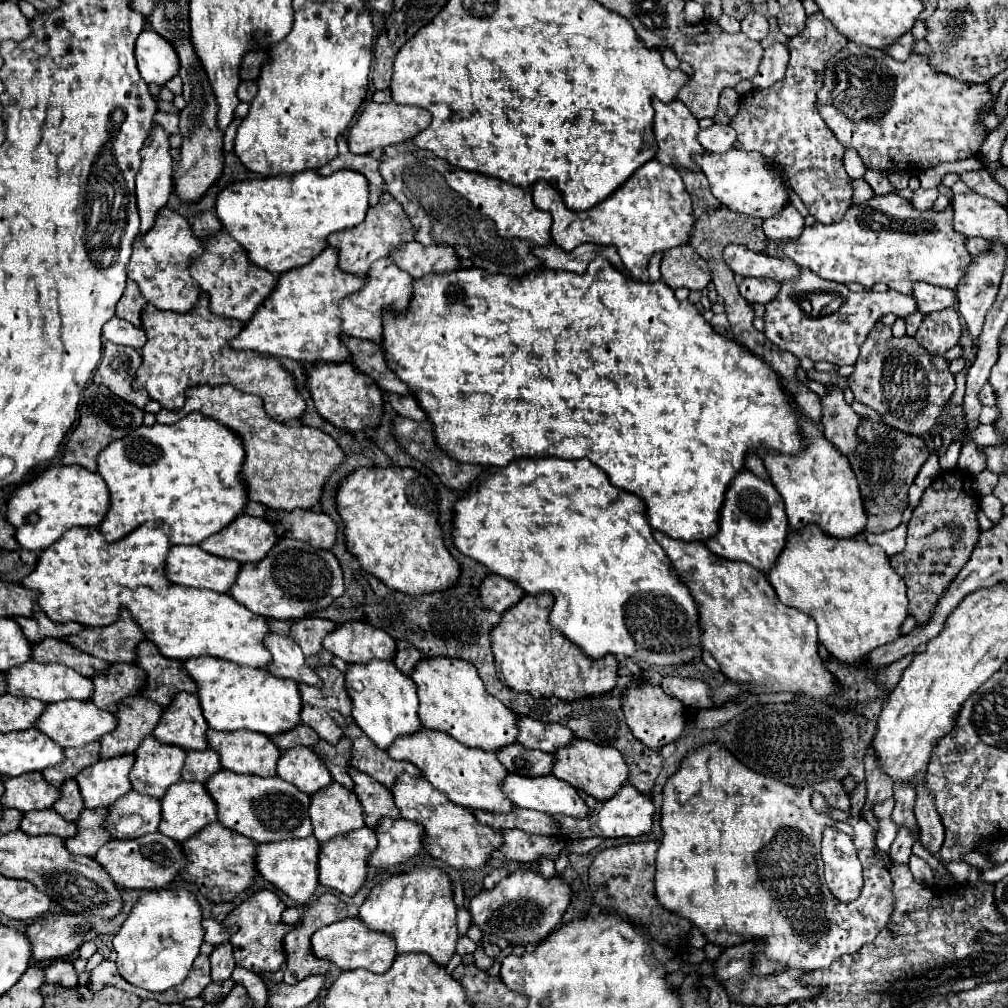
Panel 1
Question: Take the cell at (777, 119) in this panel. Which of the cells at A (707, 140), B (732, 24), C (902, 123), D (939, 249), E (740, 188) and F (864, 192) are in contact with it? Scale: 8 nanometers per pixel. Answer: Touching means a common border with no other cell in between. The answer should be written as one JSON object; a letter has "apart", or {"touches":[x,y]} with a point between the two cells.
{"A":{"touches":[736,132]},"B":"apart","C":{"touches":[817,94]},"D":{"touches":[838,221]},"E":{"touches":[769,161]},"F":{"touches":[852,192]}}

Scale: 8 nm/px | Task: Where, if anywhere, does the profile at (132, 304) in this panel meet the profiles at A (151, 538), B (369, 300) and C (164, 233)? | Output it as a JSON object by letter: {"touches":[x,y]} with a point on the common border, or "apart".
{"A":"apart","B":"apart","C":{"touches":[139,289]}}

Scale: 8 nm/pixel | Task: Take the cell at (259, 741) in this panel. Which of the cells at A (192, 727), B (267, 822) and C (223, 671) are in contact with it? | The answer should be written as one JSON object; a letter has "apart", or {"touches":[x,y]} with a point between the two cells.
{"A":{"touches":[206,738]},"B":{"touches":[248,774]},"C":{"touches":[241,728]}}

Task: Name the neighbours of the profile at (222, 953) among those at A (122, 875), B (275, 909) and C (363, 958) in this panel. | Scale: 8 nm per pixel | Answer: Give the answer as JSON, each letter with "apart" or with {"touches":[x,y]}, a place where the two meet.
{"A":"apart","B":{"touches":[232,951]},"C":"apart"}

